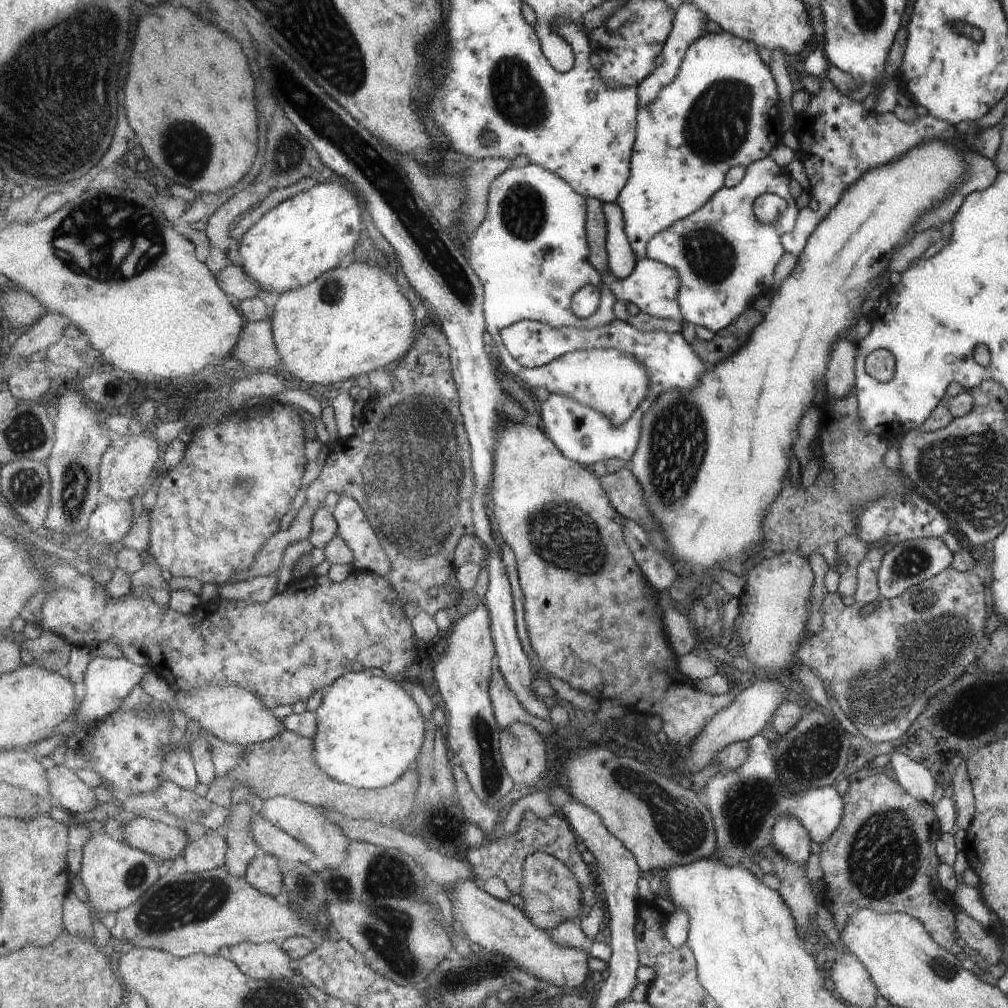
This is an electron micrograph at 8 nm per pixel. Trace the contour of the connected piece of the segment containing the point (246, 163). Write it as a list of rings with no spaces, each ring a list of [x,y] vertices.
[[[168,2],[154,6],[142,16],[136,34],[132,72],[126,86],[126,108],[130,124],[142,138],[148,156],[174,182],[188,184],[195,192],[218,194],[236,187],[252,170],[260,152],[256,86],[258,82],[254,80],[242,46],[216,24],[194,14],[190,8]]]

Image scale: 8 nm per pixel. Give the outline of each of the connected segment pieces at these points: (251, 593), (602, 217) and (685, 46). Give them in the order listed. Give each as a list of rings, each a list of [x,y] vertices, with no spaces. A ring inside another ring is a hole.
[[[278,574],[266,577],[255,577],[242,582],[231,582],[220,589],[219,597],[232,601],[244,602],[270,602],[278,595]]]
[[[589,198],[589,240],[593,248],[592,262],[602,272],[609,267],[609,219],[606,203]]]
[[[686,2],[679,8],[674,20],[672,36],[668,38],[663,53],[665,63],[640,84],[642,108],[656,102],[658,96],[662,94],[660,90],[664,86],[670,86],[676,80],[676,76],[680,74],[682,62],[690,50],[690,44],[698,40],[698,36],[702,38],[706,34],[705,24],[708,21],[708,18],[694,4],[690,6],[690,2]]]

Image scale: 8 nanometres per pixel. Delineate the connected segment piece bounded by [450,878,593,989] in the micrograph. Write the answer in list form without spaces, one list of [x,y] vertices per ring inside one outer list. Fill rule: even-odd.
[[[475,878],[460,880],[458,886],[450,890],[450,896],[454,920],[469,942],[512,958],[525,972],[533,974],[540,981],[555,985],[558,989],[563,986],[580,988],[588,984],[593,972],[590,967],[590,958],[593,956],[588,951],[576,946],[558,944],[552,934],[536,926],[524,910],[492,896],[476,884]]]

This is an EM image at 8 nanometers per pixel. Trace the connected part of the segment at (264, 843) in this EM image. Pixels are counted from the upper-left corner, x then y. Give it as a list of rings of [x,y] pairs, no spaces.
[[[260,813],[254,816],[254,833],[262,851],[270,852],[292,864],[309,865],[311,859],[316,857],[306,844],[302,844],[298,838],[294,838],[286,830],[281,830]]]

